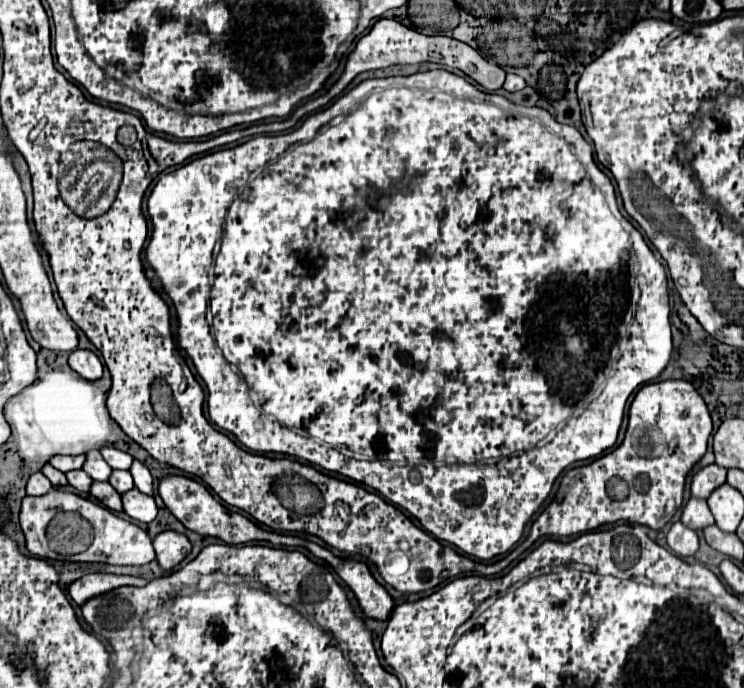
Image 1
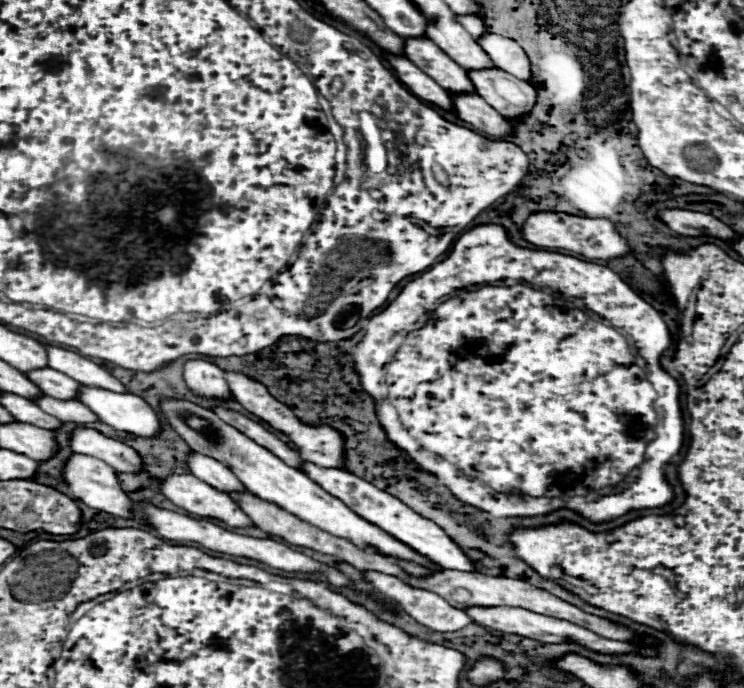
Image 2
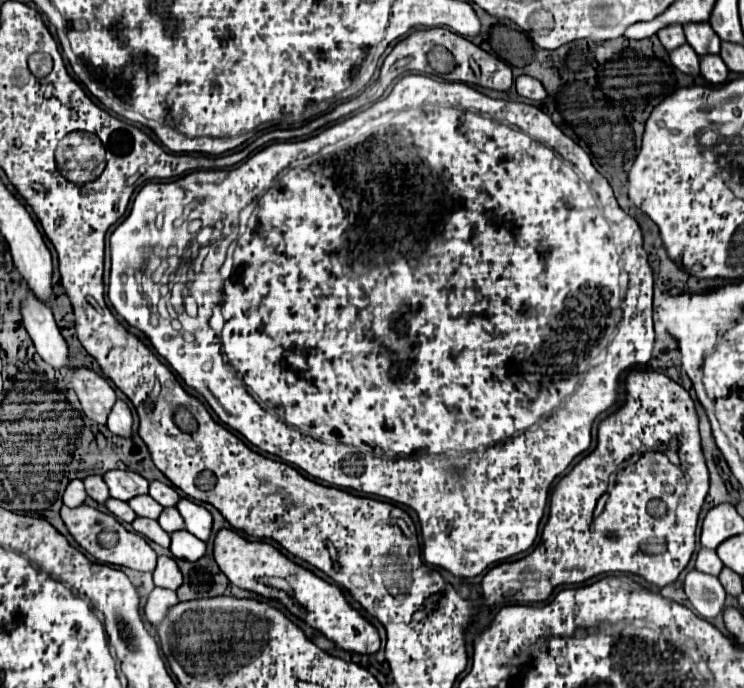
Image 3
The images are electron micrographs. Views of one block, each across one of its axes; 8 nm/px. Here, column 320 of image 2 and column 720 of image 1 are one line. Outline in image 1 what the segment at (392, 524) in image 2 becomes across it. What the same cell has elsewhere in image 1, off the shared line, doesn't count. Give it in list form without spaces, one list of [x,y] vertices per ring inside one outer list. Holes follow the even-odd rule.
[[[716,464],[702,468],[694,478],[692,478],[692,496],[708,500],[708,496],[718,488],[726,484],[726,468],[720,468]]]

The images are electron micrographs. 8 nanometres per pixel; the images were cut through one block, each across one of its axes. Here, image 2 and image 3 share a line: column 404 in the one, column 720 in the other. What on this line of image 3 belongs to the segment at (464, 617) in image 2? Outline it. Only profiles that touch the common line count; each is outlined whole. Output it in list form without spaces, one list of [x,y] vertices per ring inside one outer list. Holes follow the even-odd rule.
[[[692,570],[684,580],[684,590],[700,616],[716,618],[724,612],[726,592],[716,576]]]

